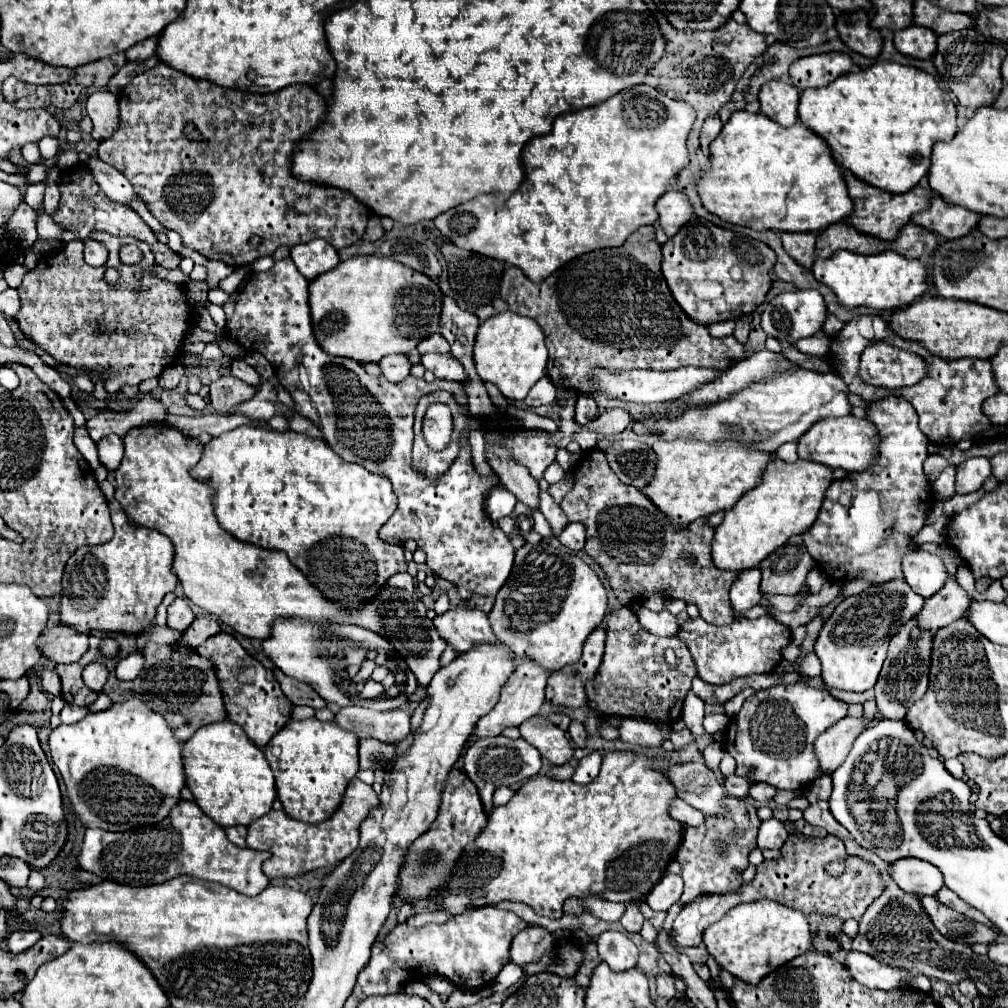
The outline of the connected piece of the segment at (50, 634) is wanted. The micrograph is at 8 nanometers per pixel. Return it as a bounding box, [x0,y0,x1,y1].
[40,624,88,664]

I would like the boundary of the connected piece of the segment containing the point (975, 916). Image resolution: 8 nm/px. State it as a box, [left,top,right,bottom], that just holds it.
[936,886,992,926]

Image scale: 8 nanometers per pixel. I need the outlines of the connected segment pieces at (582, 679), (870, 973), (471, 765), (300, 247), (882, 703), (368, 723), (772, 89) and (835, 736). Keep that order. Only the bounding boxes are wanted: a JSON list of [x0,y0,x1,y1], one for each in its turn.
[[546,628,606,708],[844,950,931,993],[464,736,540,814],[290,238,340,280],[874,616,934,720],[336,706,410,742],[760,80,800,126],[814,718,862,774]]

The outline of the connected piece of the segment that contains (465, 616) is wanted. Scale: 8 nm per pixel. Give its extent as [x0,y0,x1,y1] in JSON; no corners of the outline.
[434,602,498,654]

